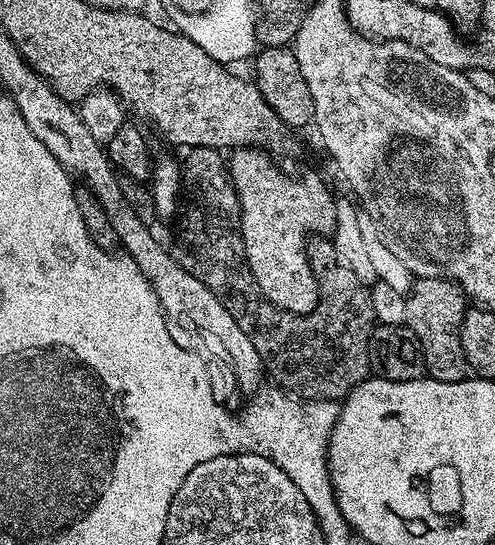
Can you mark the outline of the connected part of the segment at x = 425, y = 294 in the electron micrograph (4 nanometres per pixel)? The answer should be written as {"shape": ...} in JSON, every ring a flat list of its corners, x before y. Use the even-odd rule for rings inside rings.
{"shape":[[417,279,405,295,405,301,406,324,419,341,428,378,439,381,466,378,470,370,461,344,461,326,467,306,464,289,452,279]]}

